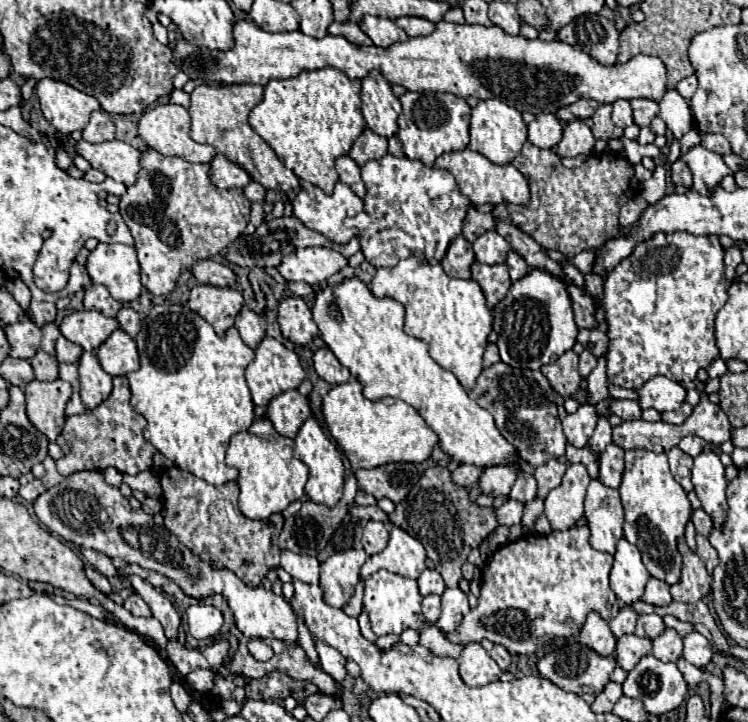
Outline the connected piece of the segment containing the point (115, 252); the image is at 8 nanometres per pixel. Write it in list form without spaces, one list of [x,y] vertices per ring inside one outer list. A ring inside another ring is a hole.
[[[99,243],[87,259],[87,271],[93,283],[105,285],[113,299],[133,301],[141,293],[141,273],[137,253],[129,245]]]

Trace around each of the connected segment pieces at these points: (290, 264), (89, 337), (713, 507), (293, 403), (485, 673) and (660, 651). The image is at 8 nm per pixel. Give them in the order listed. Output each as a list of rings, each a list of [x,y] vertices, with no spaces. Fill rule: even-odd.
[[[307,247],[297,249],[283,257],[279,265],[279,273],[287,281],[305,281],[309,285],[323,283],[331,275],[339,273],[347,265],[347,257],[343,257],[335,249],[327,247]]]
[[[73,311],[63,317],[59,331],[71,343],[81,345],[85,351],[97,351],[99,345],[119,327],[117,319],[105,317],[99,311]]]
[[[705,449],[699,457],[695,457],[691,481],[703,511],[713,519],[713,527],[723,529],[723,521],[727,519],[727,499],[725,499],[727,479],[725,467],[715,451]]]
[[[285,391],[277,395],[267,407],[267,419],[273,423],[275,431],[283,437],[295,437],[303,421],[311,417],[311,409],[307,397],[299,391]]]
[[[469,643],[457,657],[461,679],[469,687],[481,687],[501,677],[499,665],[489,657],[489,653],[479,643]]]
[[[665,629],[663,635],[659,635],[657,639],[653,639],[653,655],[667,663],[667,661],[677,661],[683,653],[683,639],[679,637],[679,633],[675,629]]]

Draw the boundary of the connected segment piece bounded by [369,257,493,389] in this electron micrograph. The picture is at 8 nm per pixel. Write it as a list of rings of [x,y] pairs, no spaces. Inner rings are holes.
[[[409,257],[399,261],[393,269],[377,269],[369,289],[375,297],[391,297],[399,301],[407,313],[405,333],[427,341],[429,355],[443,369],[451,371],[465,389],[475,385],[475,379],[483,369],[483,351],[493,323],[477,281],[449,277],[439,263],[421,265],[419,259]]]

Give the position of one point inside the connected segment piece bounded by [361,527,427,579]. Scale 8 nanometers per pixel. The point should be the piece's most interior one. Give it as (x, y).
(404, 555)

